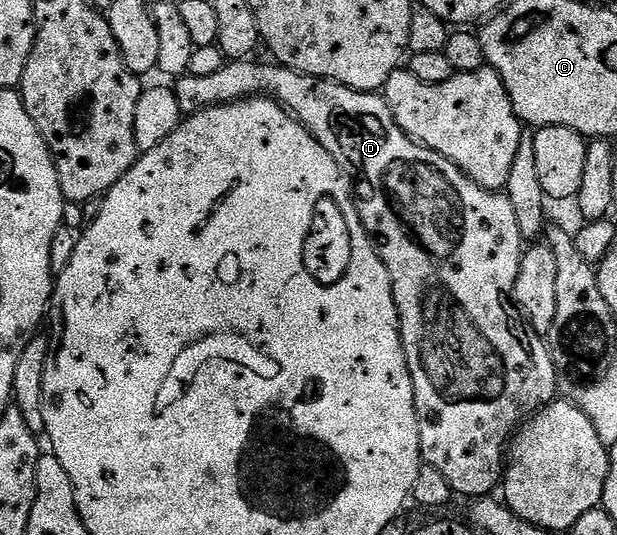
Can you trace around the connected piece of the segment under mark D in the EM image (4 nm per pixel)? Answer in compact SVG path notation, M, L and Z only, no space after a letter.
M229 60L226 61L223 68L219 68L219 72L215 72L211 76L195 76L188 73L176 79L175 89L182 115L198 114L199 111L212 106L241 102L245 98L258 96L272 98L273 101L281 103L293 117L299 119L309 129L309 134L315 136L315 140L319 140L319 144L323 144L323 148L327 148L327 152L331 152L334 160L342 168L347 168L348 173L356 179L355 197L361 223L364 224L365 231L375 243L377 252L391 276L393 299L397 305L397 316L401 328L401 343L405 349L405 359L409 365L415 392L415 412L419 420L419 440L421 441L421 457L424 465L435 468L435 472L441 473L443 480L447 480L447 484L453 489L454 495L462 494L463 497L469 498L468 500L480 500L492 495L493 489L496 486L498 489L499 483L502 481L503 467L507 462L507 443L514 437L515 431L526 419L558 397L557 377L559 377L559 371L556 364L553 363L553 356L549 353L546 339L529 327L513 297L513 289L521 267L523 239L519 223L515 220L515 211L511 209L511 200L503 192L488 190L475 184L475 180L467 177L454 162L439 156L439 152L435 152L431 148L421 146L411 136L403 133L391 108L385 103L384 97L380 93L352 90L346 86L338 86L335 82L326 82L324 78L312 78L306 74L300 74L298 70L287 70L280 64L268 66L265 62L253 61Z

